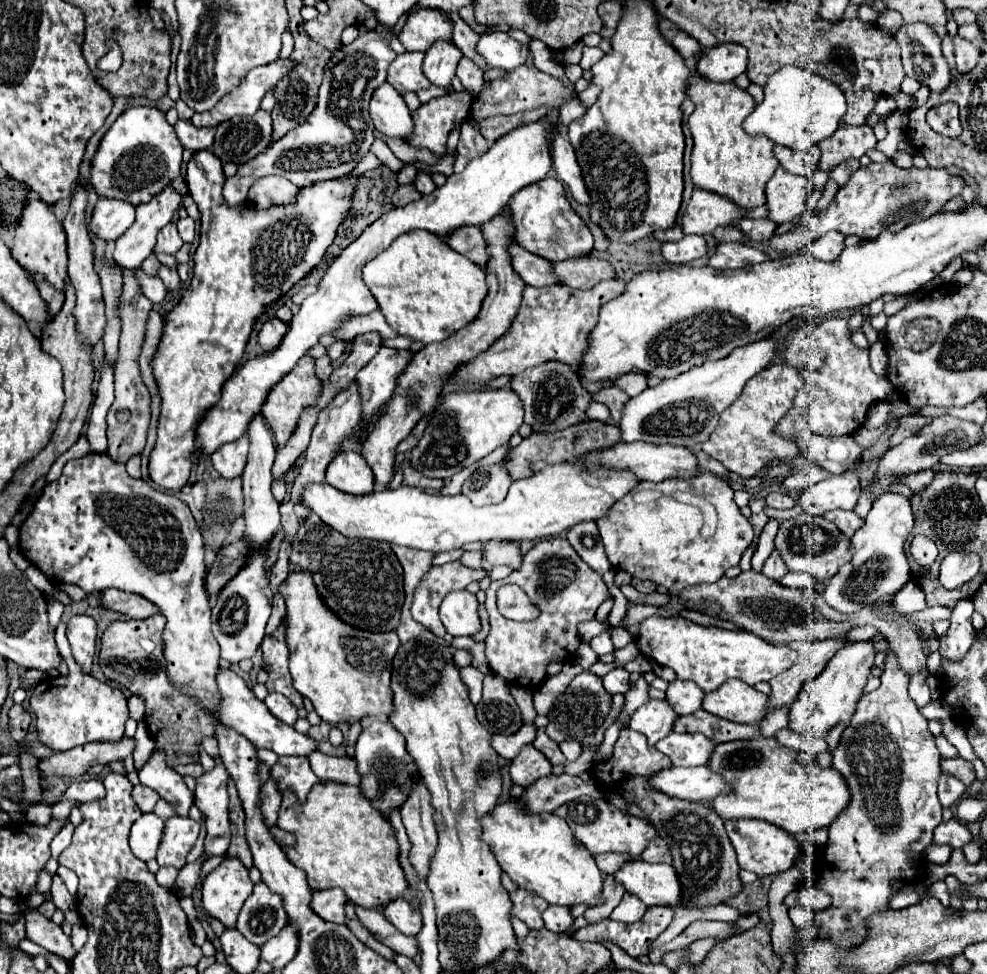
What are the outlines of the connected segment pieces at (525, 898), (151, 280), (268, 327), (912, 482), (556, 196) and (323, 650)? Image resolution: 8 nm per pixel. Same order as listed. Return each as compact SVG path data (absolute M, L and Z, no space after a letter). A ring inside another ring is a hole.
M522 888L510 894L512 902L512 912L516 918L520 918L528 928L540 930L544 926L542 922L542 912L548 908L548 902L542 900L540 896L534 896Z
M136 268L132 270L136 272L136 280L140 282L140 288L142 288L142 294L150 300L150 302L162 302L166 298L166 286L162 284L162 280L158 276L148 276L142 268Z
M268 318L262 324L262 330L258 334L258 342L260 342L264 354L274 352L280 346L280 342L282 342L282 338L284 338L286 332L288 332L288 324L284 324L278 318Z
M924 470L924 472L914 472L914 474L902 474L902 478L898 478L902 484L906 484L912 492L920 492L920 488L928 486L932 482L932 476L936 472L934 470Z
M544 178L536 184L530 184L528 188L522 188L520 192L516 192L516 196L512 196L506 208L512 212L516 244L544 260L562 262L570 258L580 258L588 256L594 248L590 228L572 210L566 198L566 190L556 178Z
M290 572L280 584L286 600L286 626L290 648L290 674L294 688L312 700L316 714L332 724L352 724L354 720L390 716L392 658L400 646L396 632L370 634L344 624L324 608L308 572Z

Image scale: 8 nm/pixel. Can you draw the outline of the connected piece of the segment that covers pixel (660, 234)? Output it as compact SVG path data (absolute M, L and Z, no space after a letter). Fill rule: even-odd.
M676 224L674 228L666 228L666 230L656 230L654 232L654 238L660 240L660 242L676 242L676 240L682 240L682 228Z

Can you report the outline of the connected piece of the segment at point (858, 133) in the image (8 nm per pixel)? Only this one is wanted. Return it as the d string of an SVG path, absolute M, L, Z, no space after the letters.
M842 126L830 138L822 140L818 146L822 150L820 168L830 172L834 166L848 158L860 158L870 148L874 148L876 136L870 126Z

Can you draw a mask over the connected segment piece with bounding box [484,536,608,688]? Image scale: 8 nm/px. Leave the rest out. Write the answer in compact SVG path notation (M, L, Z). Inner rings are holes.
M548 538L538 542L528 554L524 554L522 568L508 574L504 580L492 582L486 590L486 612L490 614L490 634L486 638L486 658L492 672L506 678L510 684L536 688L546 678L546 666L550 662L564 662L564 658L576 658L580 636L576 626L586 620L594 620L598 606L608 598L608 588L602 576L588 568L570 546L566 538ZM504 584L520 586L532 604L538 606L540 616L532 622L512 622L500 616L496 608L496 590Z

